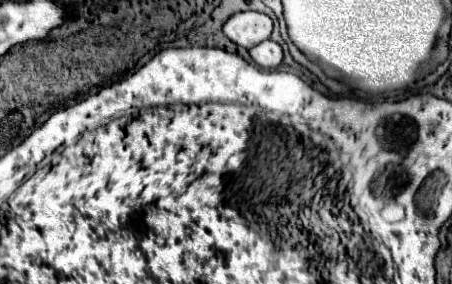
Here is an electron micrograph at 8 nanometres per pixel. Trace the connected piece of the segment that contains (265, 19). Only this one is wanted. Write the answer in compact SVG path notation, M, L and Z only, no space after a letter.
M236 12L226 24L224 34L242 48L252 48L258 42L270 38L272 18L260 12Z

